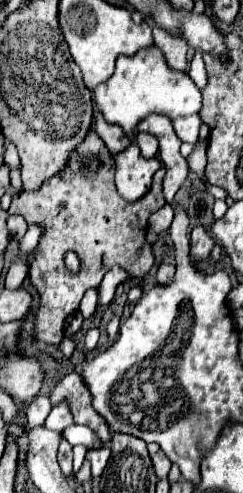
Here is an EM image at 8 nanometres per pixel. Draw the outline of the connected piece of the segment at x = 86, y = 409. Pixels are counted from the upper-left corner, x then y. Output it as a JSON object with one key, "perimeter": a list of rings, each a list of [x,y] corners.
{"perimeter":[[[76,372],[66,374],[50,392],[52,406],[56,406],[64,400],[68,402],[68,406],[72,410],[74,424],[84,424],[84,426],[92,428],[104,444],[110,442],[112,434],[110,434],[110,430],[106,430],[106,422],[102,422],[102,418],[98,418],[98,412],[90,406],[90,392],[86,390],[86,384],[82,382],[82,378]]]}

